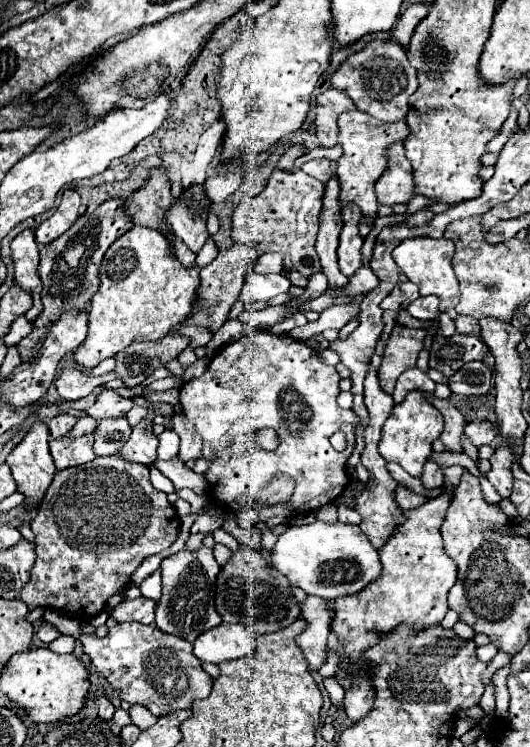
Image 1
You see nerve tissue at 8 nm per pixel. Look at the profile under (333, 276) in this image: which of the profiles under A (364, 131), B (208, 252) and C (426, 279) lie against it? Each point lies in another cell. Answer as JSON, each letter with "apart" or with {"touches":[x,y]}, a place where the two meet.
{"A":{"touches":[339,190]},"B":"apart","C":"apart"}

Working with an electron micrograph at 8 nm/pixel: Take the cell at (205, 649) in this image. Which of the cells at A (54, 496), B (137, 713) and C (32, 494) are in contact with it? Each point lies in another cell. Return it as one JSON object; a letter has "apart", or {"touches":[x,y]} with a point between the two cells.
{"A":"apart","B":"apart","C":"apart"}

